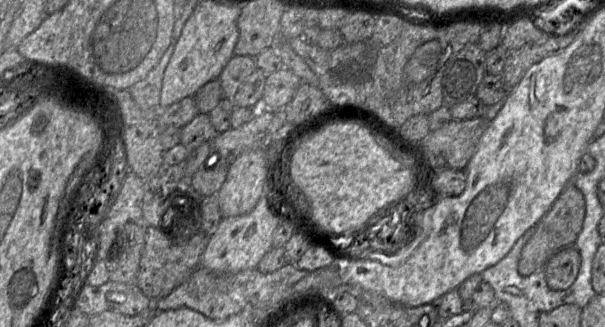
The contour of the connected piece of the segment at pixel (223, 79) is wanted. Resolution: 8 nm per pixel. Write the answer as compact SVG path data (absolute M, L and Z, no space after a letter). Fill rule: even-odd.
M234 55L218 78L223 90L223 97L232 100L241 84L256 69L255 57Z

